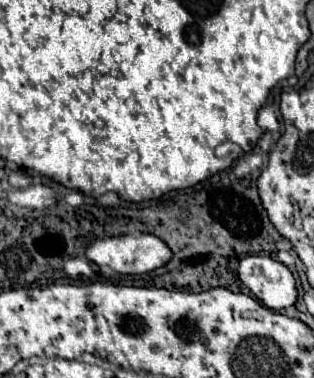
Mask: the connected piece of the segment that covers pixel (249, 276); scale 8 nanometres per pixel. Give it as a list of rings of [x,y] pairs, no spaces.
[[[246,256],[240,260],[238,278],[268,308],[284,310],[296,302],[296,280],[292,272],[270,256]]]

